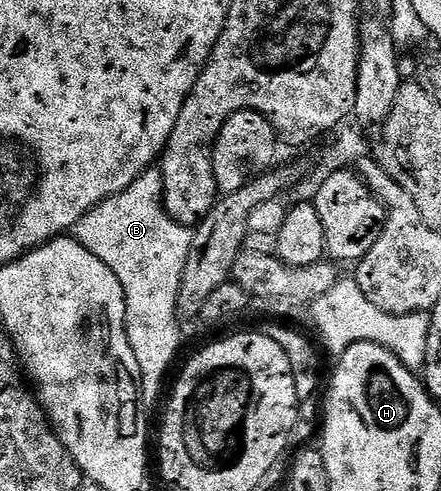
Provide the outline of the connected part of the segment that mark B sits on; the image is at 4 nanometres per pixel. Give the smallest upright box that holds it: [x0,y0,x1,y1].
[73,166,192,405]

